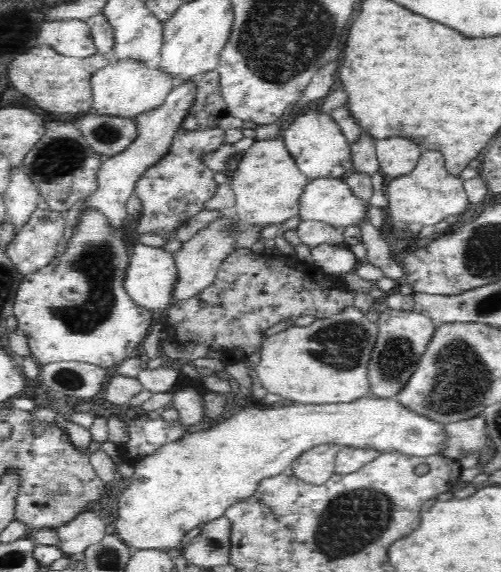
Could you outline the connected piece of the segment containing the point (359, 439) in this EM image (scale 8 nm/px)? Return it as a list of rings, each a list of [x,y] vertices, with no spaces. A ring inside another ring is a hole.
[[[362,396],[351,402],[305,404],[283,401],[270,408],[252,406],[209,430],[185,434],[180,439],[158,446],[149,454],[135,458],[129,486],[117,498],[119,519],[115,529],[131,550],[166,551],[170,548],[182,548],[187,532],[223,516],[225,507],[250,495],[259,480],[283,473],[301,451],[312,446],[331,443],[377,451],[395,451],[410,457],[425,458],[441,455],[448,448],[448,440],[445,424],[409,409],[395,398]]]

